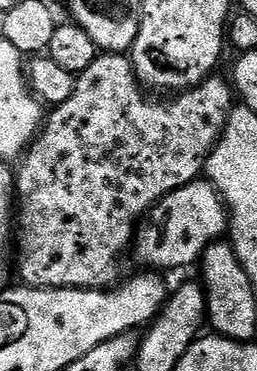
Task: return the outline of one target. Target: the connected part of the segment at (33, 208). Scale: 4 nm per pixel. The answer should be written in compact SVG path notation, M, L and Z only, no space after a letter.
M104 52L95 58L84 73L75 77L75 90L65 99L65 103L54 106L46 118L45 124L40 128L36 138L24 152L17 165L17 229L19 225L19 273L23 276L22 284L27 287L40 287L43 289L106 289L114 286L120 280L119 260L123 252L130 247L131 241L136 240L137 226L144 220L145 215L159 204L163 198L173 191L185 187L190 181L200 180L204 176L207 160L219 144L223 136L223 129L227 125L227 116L233 108L233 89L219 78L212 75L192 89L182 90L170 99L171 101L158 101L155 97L146 97L144 86L135 73L130 56L121 53Z

